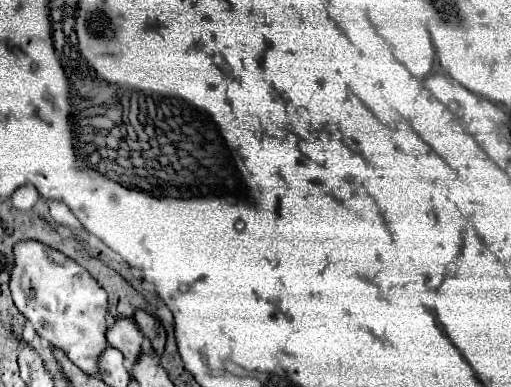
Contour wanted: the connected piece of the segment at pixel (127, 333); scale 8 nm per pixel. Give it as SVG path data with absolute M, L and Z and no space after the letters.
M118 319L110 329L108 329L108 343L110 347L118 349L130 363L138 361L142 353L142 333L138 325L132 319Z

